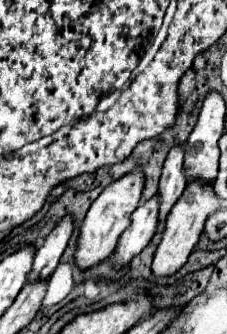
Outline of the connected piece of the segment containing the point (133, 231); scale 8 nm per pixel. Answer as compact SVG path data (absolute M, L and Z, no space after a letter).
M159 194L139 204L139 208L131 214L129 228L121 234L121 242L117 244L113 262L115 268L123 268L129 264L133 256L137 256L155 236L159 226Z

